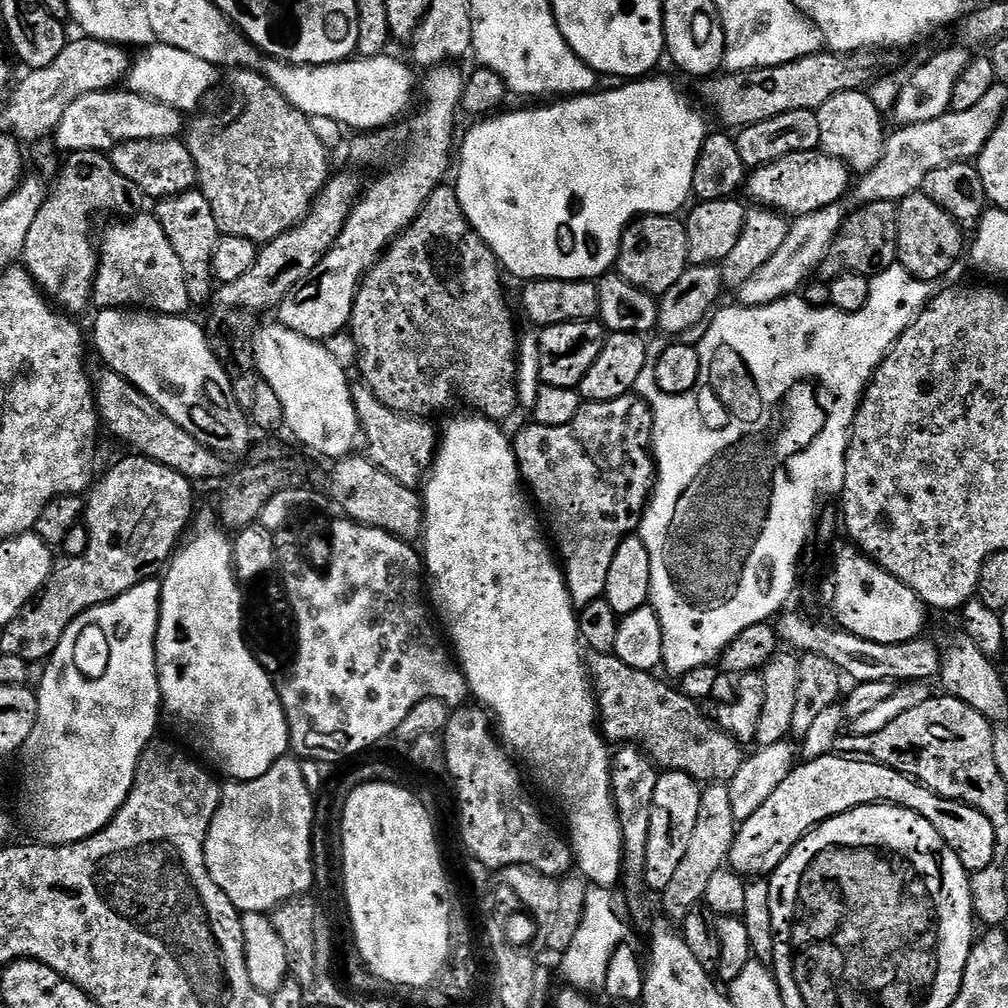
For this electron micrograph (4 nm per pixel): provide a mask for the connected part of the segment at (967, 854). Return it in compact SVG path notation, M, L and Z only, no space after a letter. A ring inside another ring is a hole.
M829 754L817 760L797 763L778 790L750 818L743 820L737 827L727 863L745 878L767 877L775 872L786 854L794 850L796 843L823 820L867 804L896 804L926 818L930 826L942 834L950 850L958 854L969 874L980 872L994 862L994 826L990 826L990 818L977 808L940 796L904 772L888 768L885 764L877 764L867 758Z

